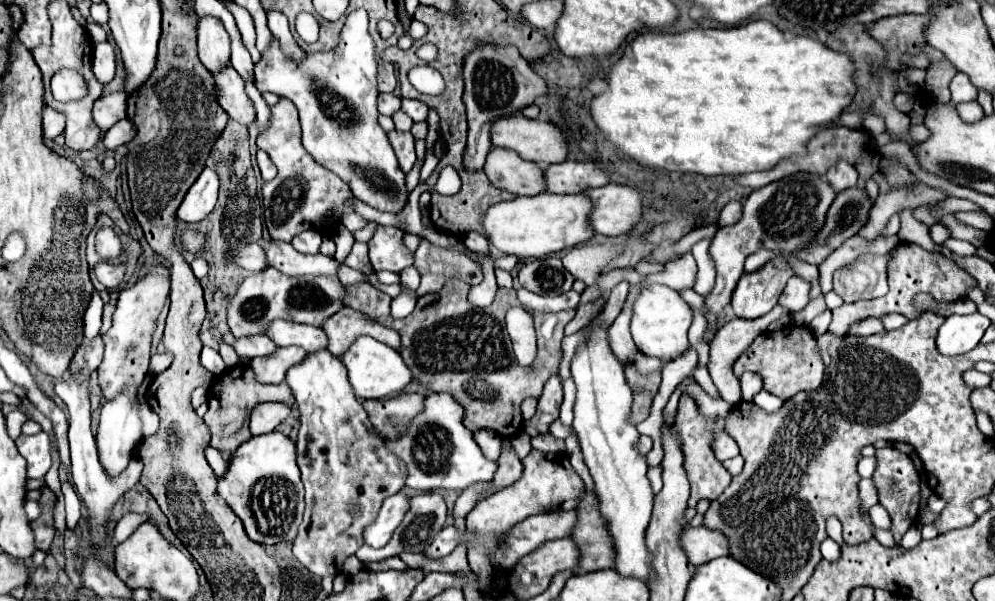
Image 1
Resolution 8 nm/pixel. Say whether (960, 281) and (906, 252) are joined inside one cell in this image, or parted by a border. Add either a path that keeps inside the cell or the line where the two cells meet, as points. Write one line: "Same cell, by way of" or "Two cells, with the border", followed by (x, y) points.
Same cell, by way of (948, 283)

